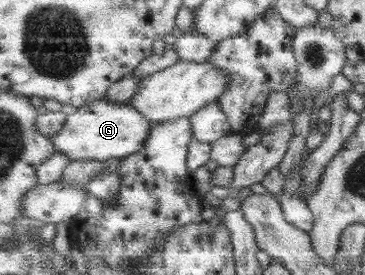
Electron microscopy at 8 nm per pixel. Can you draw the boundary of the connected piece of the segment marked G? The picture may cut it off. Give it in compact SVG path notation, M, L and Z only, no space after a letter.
M106 99L90 102L83 108L68 114L66 127L52 142L60 154L66 154L72 162L77 160L114 161L140 152L150 137L153 123L130 103L112 102Z

